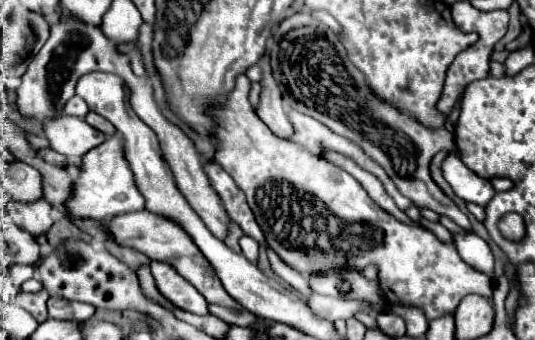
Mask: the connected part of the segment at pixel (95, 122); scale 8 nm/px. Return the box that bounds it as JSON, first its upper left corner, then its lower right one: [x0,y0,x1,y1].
[84,112,116,136]

